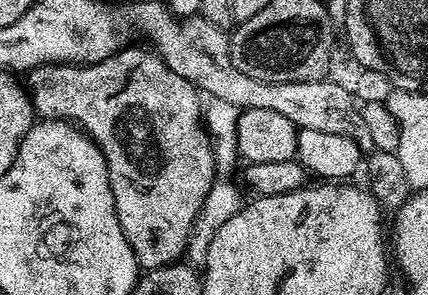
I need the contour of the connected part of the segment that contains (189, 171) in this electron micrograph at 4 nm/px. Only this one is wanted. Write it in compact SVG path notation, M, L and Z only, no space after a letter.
M130 44L102 62L36 66L33 70L28 71L27 89L33 100L34 111L42 119L72 122L74 126L84 130L103 152L103 156L107 160L107 176L111 184L111 192L115 196L115 212L119 216L119 224L127 236L129 247L135 252L138 267L142 271L148 272L174 265L180 259L177 257L180 254L182 257L186 253L189 245L189 230L193 226L195 216L199 216L199 208L203 208L203 200L207 200L207 192L211 192L217 165L213 159L213 143L209 141L209 132L203 125L203 102L202 99L197 99L198 87L183 80L183 76L179 76L179 72L171 72L171 68L162 60L160 54L144 45L141 46Z

